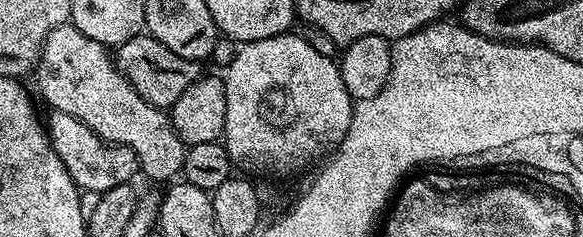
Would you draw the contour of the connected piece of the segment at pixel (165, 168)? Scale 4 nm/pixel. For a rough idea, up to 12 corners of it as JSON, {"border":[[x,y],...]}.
{"border":[[51,29],[36,94],[142,176],[173,181],[187,145],[104,43]]}

